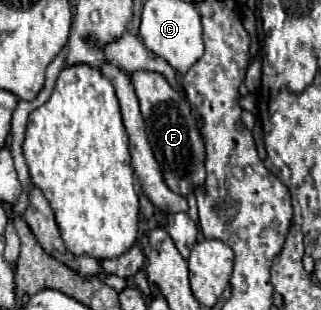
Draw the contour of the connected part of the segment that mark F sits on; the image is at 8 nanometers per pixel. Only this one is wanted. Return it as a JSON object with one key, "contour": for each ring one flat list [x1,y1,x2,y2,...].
{"contour":[[135,71,131,73,131,81,141,103,149,145,155,153,155,159,159,161,167,187,179,193,181,197,193,195,195,189,203,189,207,153,203,149,203,137,197,129,197,121,191,113,191,107,187,105,187,99,181,93,177,93,161,73]]}

